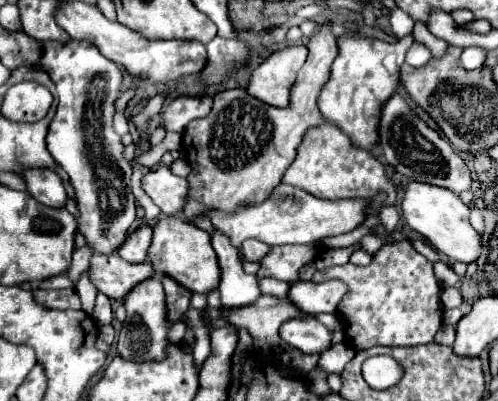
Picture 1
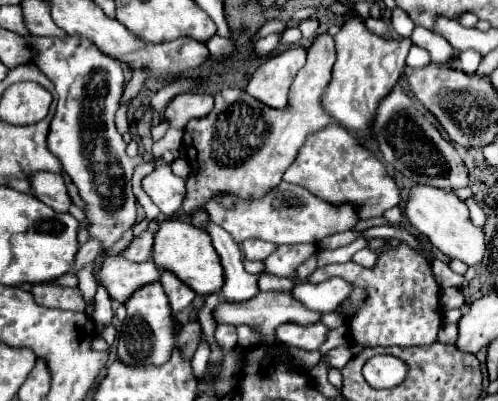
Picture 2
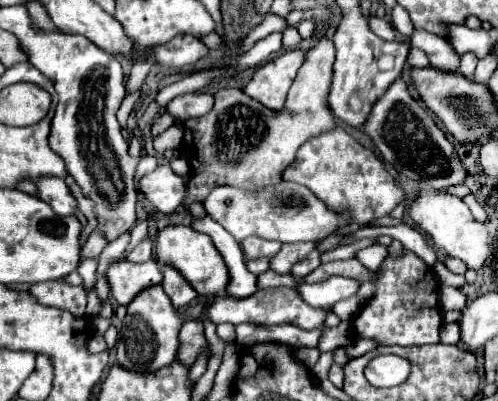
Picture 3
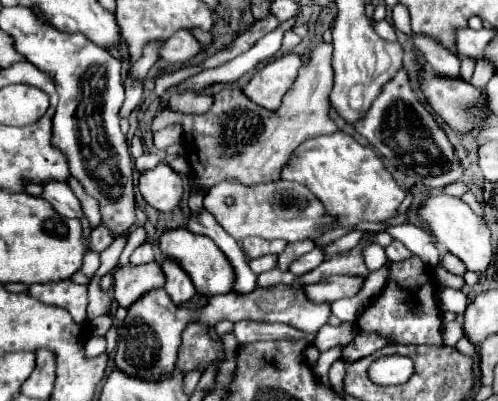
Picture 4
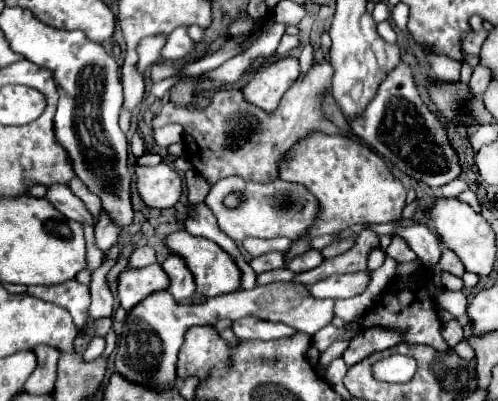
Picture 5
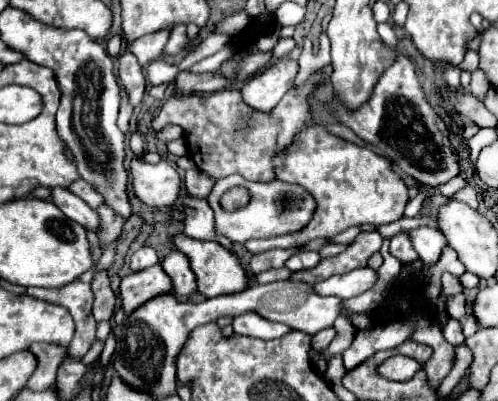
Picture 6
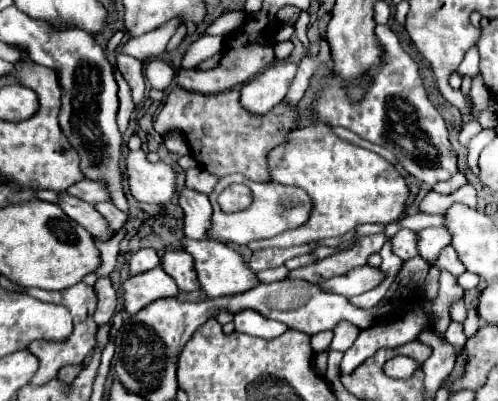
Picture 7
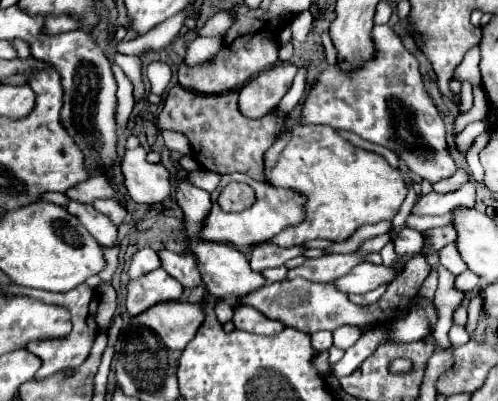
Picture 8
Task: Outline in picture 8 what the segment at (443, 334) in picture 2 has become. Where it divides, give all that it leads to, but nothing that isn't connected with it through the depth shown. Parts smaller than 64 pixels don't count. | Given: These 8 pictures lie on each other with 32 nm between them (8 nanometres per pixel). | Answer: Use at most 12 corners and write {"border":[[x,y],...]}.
{"border":[[452,324],[448,338],[454,348],[466,344],[470,336],[464,326]]}

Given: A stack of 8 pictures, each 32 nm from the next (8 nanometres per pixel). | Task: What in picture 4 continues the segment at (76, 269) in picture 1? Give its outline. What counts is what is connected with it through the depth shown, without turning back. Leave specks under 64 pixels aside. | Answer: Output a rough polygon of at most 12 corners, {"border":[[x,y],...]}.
{"border":[[98,226],[92,230],[88,250],[102,252],[112,244],[112,234]]}

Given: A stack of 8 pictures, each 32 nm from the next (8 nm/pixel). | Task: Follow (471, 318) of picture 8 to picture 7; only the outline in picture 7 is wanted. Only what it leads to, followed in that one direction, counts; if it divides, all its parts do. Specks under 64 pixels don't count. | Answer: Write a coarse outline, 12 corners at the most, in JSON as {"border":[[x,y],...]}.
{"border":[[477,300],[468,310],[464,333],[473,336],[482,325],[476,310]]}

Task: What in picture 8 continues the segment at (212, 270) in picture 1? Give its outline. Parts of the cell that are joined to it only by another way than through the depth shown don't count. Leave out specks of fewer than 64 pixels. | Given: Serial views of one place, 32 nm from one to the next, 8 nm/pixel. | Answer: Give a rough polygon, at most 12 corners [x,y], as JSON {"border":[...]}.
{"border":[[190,240],[208,296],[266,284],[230,244]]}

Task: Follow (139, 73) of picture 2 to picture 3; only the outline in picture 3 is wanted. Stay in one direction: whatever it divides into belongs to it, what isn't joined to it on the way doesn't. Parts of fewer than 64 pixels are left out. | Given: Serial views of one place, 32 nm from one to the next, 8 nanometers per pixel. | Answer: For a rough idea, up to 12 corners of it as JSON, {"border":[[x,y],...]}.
{"border":[[150,60],[132,66],[125,83],[126,95],[141,90]]}

